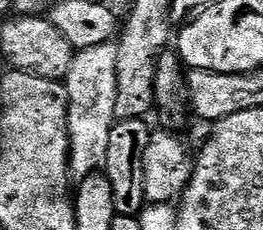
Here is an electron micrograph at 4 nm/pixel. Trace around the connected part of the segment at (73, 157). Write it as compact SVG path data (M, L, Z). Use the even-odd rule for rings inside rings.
M114 43L77 50L64 82L70 124L70 171L78 179L99 172L106 163L108 135L112 135L116 115L117 54Z

